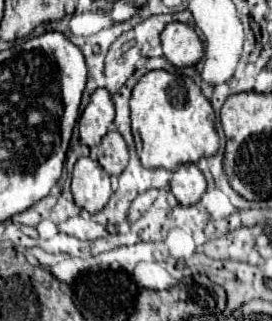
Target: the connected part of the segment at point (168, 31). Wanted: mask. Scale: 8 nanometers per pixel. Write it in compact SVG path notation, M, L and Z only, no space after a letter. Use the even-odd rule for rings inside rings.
M169 23L161 33L161 47L167 61L175 67L195 65L203 57L201 39L185 23Z

